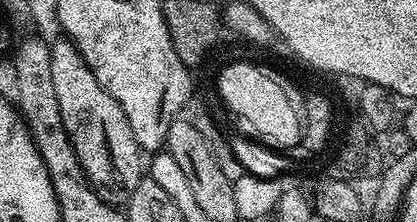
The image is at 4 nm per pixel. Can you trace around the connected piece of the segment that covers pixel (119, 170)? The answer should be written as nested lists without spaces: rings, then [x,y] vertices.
[[[68,39],[60,40],[50,44],[49,54],[51,80],[55,83],[55,99],[59,99],[63,127],[91,188],[108,205],[124,206],[141,182],[143,151],[135,139],[135,131],[131,131],[131,123],[127,123],[127,115],[123,115],[123,107],[107,95],[91,67],[87,67],[83,55],[79,55],[76,45]]]

